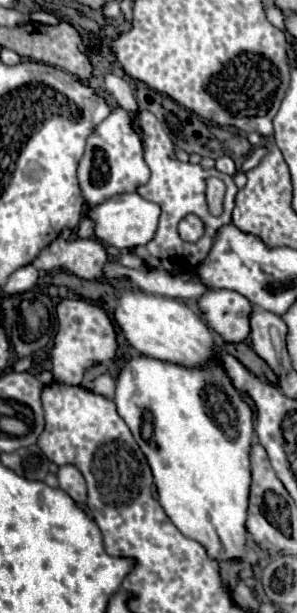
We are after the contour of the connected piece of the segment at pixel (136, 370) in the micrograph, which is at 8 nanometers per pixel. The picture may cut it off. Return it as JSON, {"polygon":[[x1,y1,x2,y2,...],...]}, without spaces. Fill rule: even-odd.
{"polygon":[[137,357,125,363,117,377,117,411,131,429,137,445,153,471,161,507,173,525,189,539,201,543,215,561,245,561,245,521,249,505,249,449,253,441,253,411,233,387,231,379,217,363,205,369,187,369,151,357]]}

